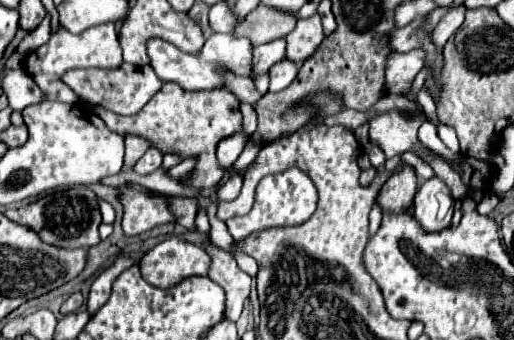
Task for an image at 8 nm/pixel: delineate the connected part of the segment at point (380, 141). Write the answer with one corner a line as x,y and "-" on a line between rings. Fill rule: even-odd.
391,109
383,115
377,115
369,121
369,139
375,141
385,157
395,157
403,151
419,151
425,145
419,145
417,129
425,121
425,117
419,117
411,113
413,119
407,121
403,117
403,111

